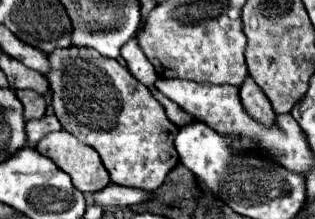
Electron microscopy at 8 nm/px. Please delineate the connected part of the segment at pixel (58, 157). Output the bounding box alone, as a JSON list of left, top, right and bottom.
[36,130,108,192]

